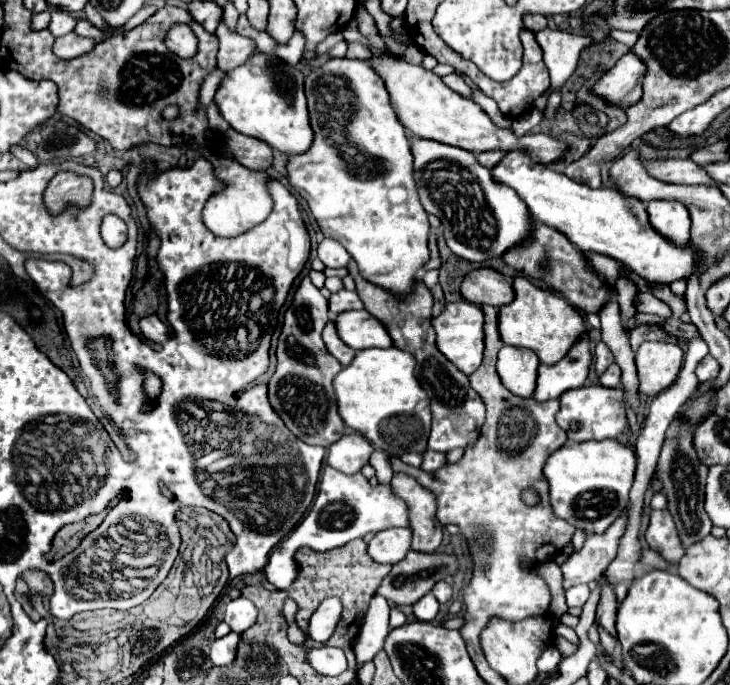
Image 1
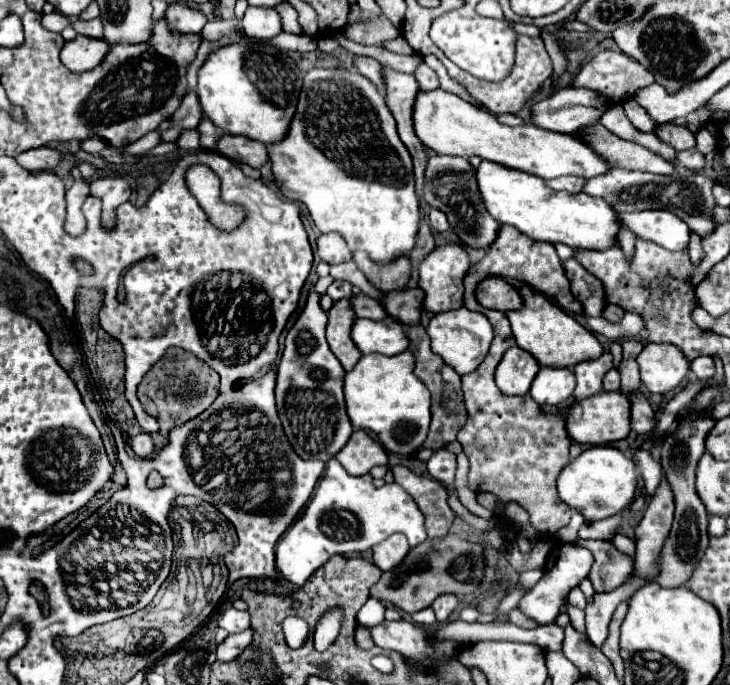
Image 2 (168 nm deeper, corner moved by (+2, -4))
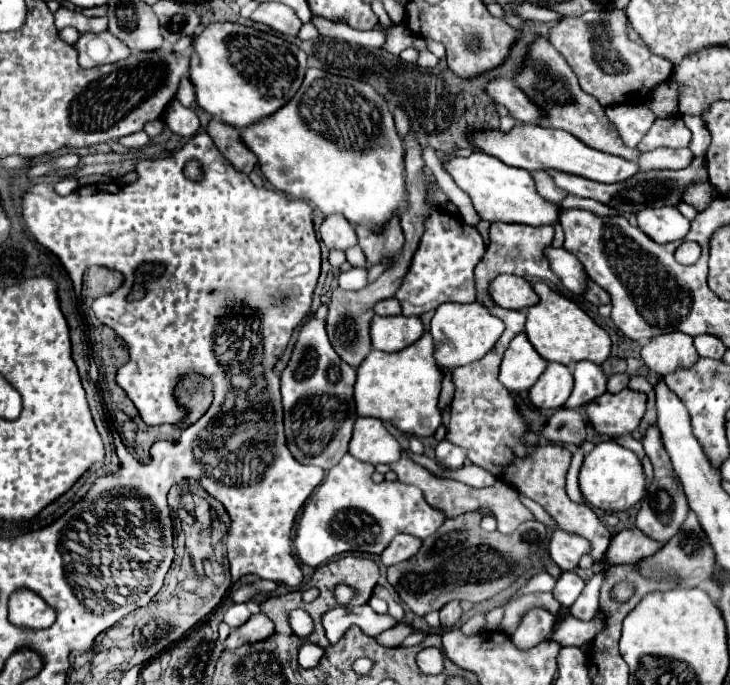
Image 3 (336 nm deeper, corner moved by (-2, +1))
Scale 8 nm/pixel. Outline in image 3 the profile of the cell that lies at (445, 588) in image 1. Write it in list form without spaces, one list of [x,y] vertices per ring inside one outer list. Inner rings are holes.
[[[450,601],[450,605],[444,605],[444,607],[440,609],[440,623],[442,623],[442,629],[454,627],[460,617],[462,617],[460,603],[458,603],[458,601]]]

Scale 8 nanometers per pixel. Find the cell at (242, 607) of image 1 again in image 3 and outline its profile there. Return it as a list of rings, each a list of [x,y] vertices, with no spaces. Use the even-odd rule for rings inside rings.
[[[230,605],[224,613],[224,623],[230,627],[230,629],[236,629],[240,625],[244,625],[244,621],[250,617],[250,611],[246,605]]]

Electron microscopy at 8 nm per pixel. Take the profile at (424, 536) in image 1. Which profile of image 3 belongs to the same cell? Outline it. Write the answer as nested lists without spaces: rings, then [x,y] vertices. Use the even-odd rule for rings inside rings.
[[[402,451],[402,459],[392,463],[390,465],[392,471],[398,475],[398,481],[402,483],[408,483],[408,485],[416,485],[424,491],[424,499],[432,505],[432,507],[438,507],[446,513],[446,517],[458,517],[466,511],[476,511],[476,509],[488,509],[496,515],[498,519],[498,531],[500,533],[514,533],[518,529],[520,523],[524,521],[530,521],[534,519],[532,511],[526,509],[520,499],[518,499],[518,493],[514,489],[514,485],[506,483],[506,481],[496,481],[492,487],[482,487],[482,489],[476,489],[476,487],[470,487],[470,485],[464,485],[464,483],[458,483],[458,481],[452,481],[452,479],[438,479],[434,477],[428,469],[424,469],[422,465],[414,463],[406,451]]]

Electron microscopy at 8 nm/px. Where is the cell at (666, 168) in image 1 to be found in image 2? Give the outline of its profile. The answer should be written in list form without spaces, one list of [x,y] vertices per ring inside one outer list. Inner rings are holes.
[[[594,124],[590,128],[584,128],[586,142],[594,148],[596,154],[604,156],[610,166],[626,166],[628,170],[642,170],[662,176],[672,176],[674,168],[664,160],[658,158],[658,154],[646,150],[644,146],[628,140],[620,140],[612,132],[608,132],[602,124]]]

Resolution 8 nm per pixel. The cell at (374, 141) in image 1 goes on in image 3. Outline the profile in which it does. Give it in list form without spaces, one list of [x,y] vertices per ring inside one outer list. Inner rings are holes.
[[[308,69],[298,93],[276,113],[240,129],[242,143],[258,157],[262,175],[286,195],[312,201],[324,215],[340,213],[352,225],[380,229],[388,217],[398,213],[404,197],[404,143],[396,133],[392,113],[364,81],[346,81],[320,69]]]

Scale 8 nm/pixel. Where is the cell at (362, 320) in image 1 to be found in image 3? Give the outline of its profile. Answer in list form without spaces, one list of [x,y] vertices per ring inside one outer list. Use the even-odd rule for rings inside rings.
[[[374,317],[372,319],[372,347],[380,351],[402,351],[404,347],[418,341],[424,333],[420,317]]]

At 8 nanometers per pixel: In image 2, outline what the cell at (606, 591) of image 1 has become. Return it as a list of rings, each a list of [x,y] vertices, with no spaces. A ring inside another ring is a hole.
[[[577,538],[575,543],[590,548],[594,554],[596,562],[594,562],[588,578],[598,594],[612,592],[620,584],[626,582],[626,578],[632,572],[632,558],[628,558],[626,554],[620,554],[612,542]]]

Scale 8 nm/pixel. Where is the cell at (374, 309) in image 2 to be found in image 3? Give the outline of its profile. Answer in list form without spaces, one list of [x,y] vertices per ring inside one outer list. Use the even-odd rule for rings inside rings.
[[[392,297],[392,299],[386,299],[386,301],[380,301],[376,307],[374,307],[376,315],[400,315],[402,313],[402,307],[398,305],[398,301]]]

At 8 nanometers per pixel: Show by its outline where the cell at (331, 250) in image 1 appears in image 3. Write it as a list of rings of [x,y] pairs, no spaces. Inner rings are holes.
[[[342,215],[326,217],[324,223],[320,225],[320,237],[328,249],[342,249],[342,251],[356,245],[356,241],[358,241],[354,227]]]

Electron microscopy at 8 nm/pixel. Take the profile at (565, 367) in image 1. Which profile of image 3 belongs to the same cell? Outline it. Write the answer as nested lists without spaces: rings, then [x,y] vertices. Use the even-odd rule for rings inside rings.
[[[550,363],[542,377],[528,391],[528,399],[538,409],[558,409],[572,391],[572,373],[562,363]]]

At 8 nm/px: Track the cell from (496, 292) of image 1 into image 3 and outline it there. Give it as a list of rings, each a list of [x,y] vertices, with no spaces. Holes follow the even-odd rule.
[[[498,275],[490,283],[490,297],[504,309],[528,309],[538,303],[532,285],[516,275]]]

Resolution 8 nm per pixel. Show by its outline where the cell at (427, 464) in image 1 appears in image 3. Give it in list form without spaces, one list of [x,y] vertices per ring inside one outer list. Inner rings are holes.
[[[440,441],[436,447],[436,461],[446,469],[460,469],[466,461],[466,449],[456,447],[448,441]]]

